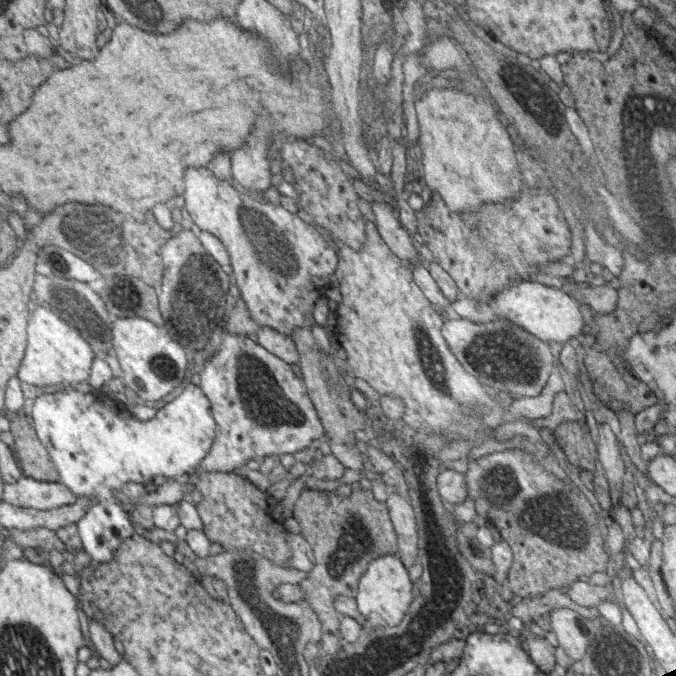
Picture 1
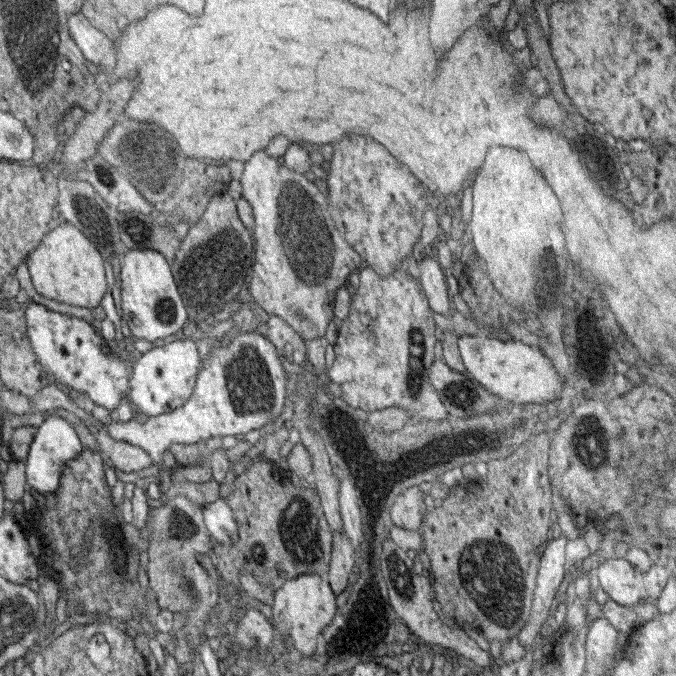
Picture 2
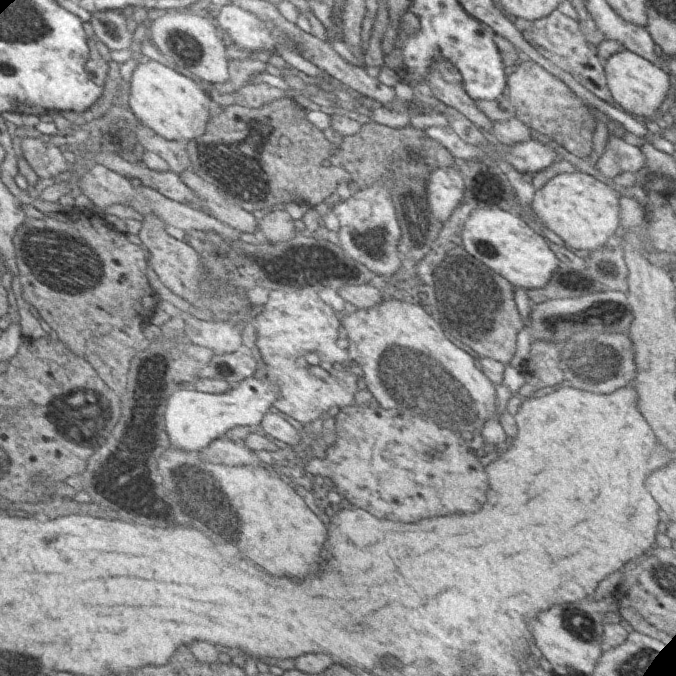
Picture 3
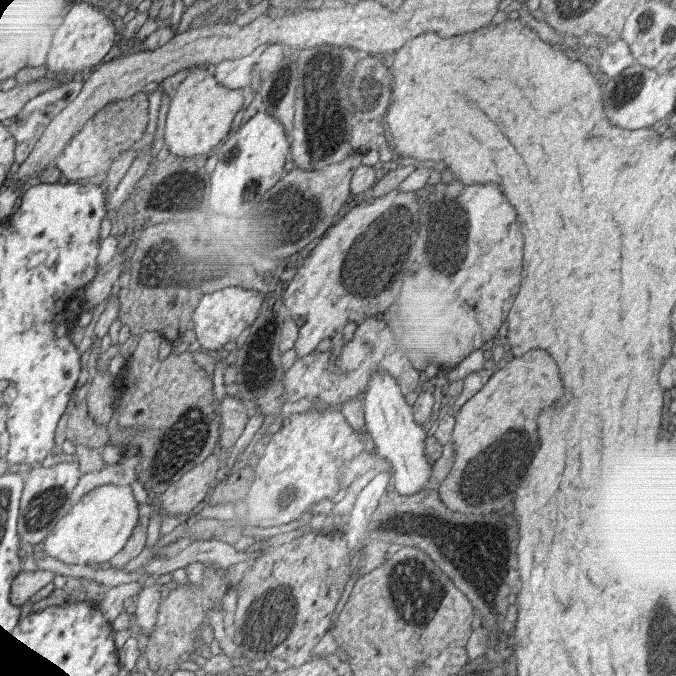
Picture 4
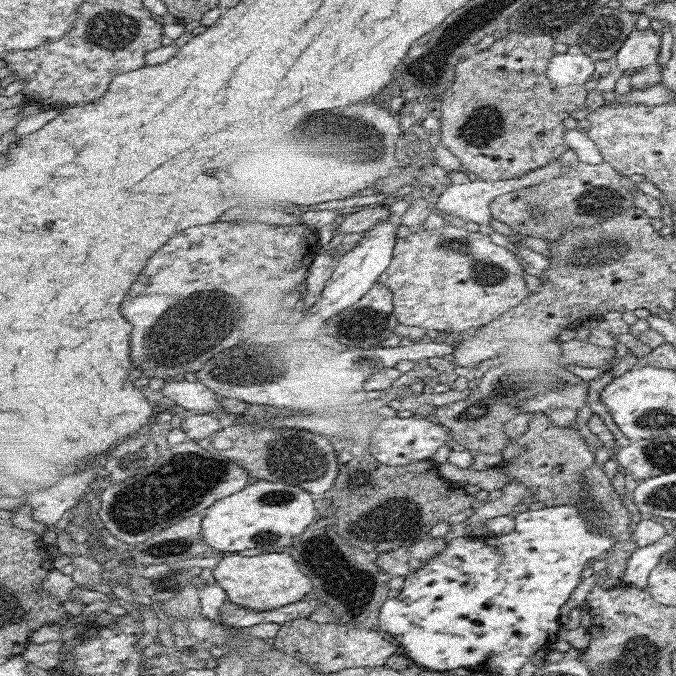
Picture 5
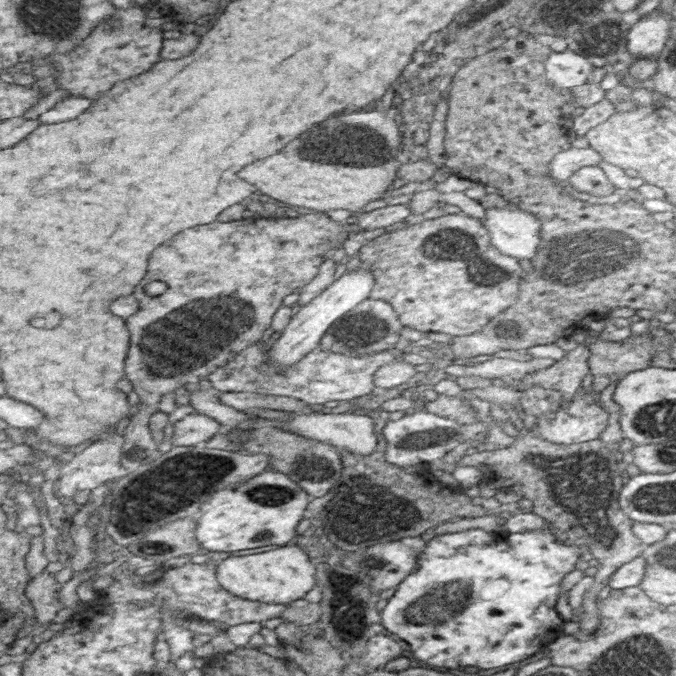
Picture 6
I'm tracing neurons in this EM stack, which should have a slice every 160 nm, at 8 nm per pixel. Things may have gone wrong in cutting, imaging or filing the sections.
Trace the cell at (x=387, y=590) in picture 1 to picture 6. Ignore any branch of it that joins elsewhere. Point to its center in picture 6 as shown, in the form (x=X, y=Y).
(x=655, y=404)

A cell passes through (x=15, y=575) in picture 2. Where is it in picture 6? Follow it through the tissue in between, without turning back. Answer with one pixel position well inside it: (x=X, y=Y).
(x=482, y=599)

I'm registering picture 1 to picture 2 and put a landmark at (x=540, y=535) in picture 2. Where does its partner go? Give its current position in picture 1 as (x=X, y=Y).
(x=592, y=461)

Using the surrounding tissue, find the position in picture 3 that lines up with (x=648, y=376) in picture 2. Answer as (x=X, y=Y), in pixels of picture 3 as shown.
(x=80, y=513)

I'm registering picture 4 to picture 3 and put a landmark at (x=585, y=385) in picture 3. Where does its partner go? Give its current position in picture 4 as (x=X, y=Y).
(x=379, y=90)

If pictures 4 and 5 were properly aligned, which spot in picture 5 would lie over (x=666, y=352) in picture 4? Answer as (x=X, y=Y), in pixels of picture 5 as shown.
(x=138, y=78)

